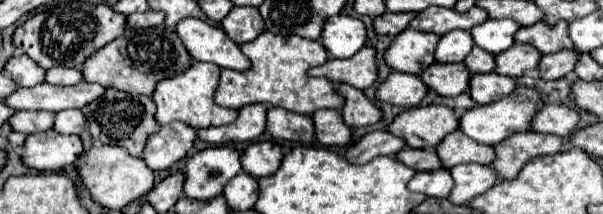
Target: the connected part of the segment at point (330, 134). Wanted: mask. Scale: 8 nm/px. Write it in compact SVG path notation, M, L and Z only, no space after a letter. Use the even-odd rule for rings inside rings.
M319 109L311 115L315 125L315 139L323 147L343 147L351 141L351 129L343 123L341 113L335 109Z

